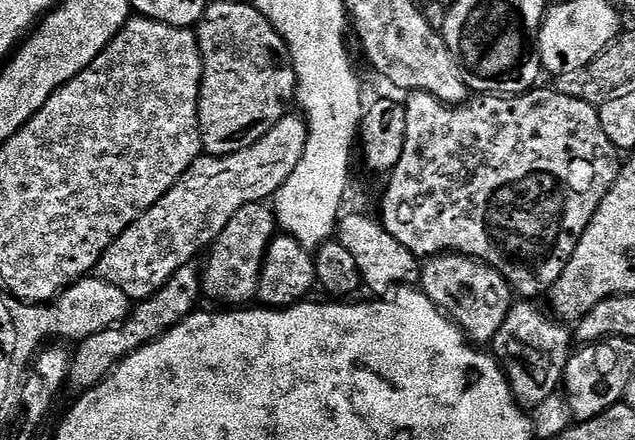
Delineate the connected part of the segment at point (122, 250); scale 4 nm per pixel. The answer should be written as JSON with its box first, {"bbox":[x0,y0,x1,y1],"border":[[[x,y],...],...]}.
{"bbox":[95,112,308,300],"border":[[[290,112],[283,120],[279,120],[279,124],[275,124],[275,128],[271,128],[271,132],[267,132],[267,136],[263,136],[263,140],[251,144],[251,148],[243,148],[243,152],[235,152],[222,158],[198,158],[195,164],[191,164],[188,172],[150,210],[143,212],[143,216],[139,216],[139,220],[128,226],[117,237],[115,244],[111,244],[107,252],[103,252],[95,271],[96,277],[107,280],[107,284],[115,288],[123,288],[130,300],[149,298],[159,292],[159,288],[163,288],[163,284],[167,284],[167,280],[171,280],[171,276],[179,272],[183,264],[198,257],[196,254],[200,252],[201,246],[212,247],[223,228],[227,228],[231,216],[235,216],[235,212],[239,212],[243,204],[272,199],[277,189],[287,180],[287,176],[295,172],[295,164],[303,160],[308,135],[308,122],[300,113]]]}

